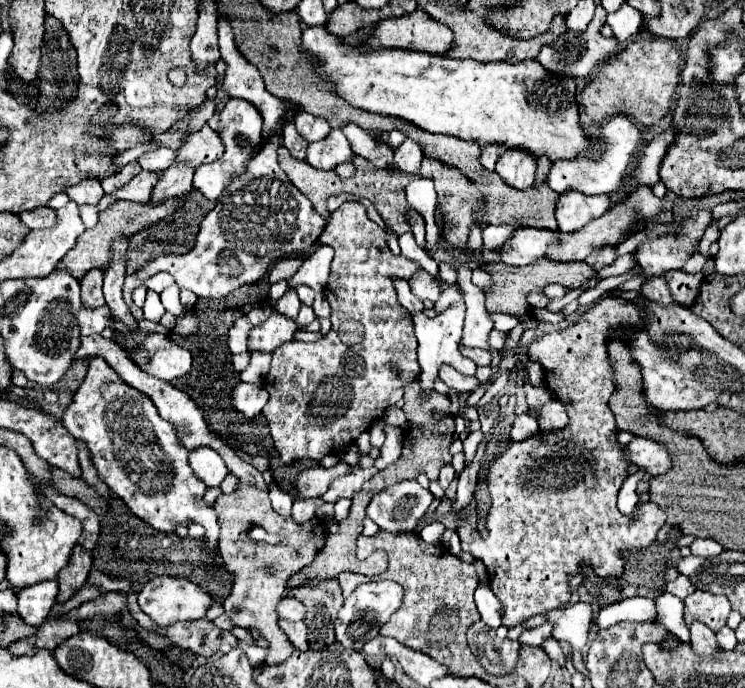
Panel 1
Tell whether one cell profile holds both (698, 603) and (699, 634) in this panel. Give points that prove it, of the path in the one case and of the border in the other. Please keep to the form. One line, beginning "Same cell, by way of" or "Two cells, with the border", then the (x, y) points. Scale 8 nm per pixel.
Two cells, with the border (689, 627), (691, 623), (700, 621), (715, 633)

